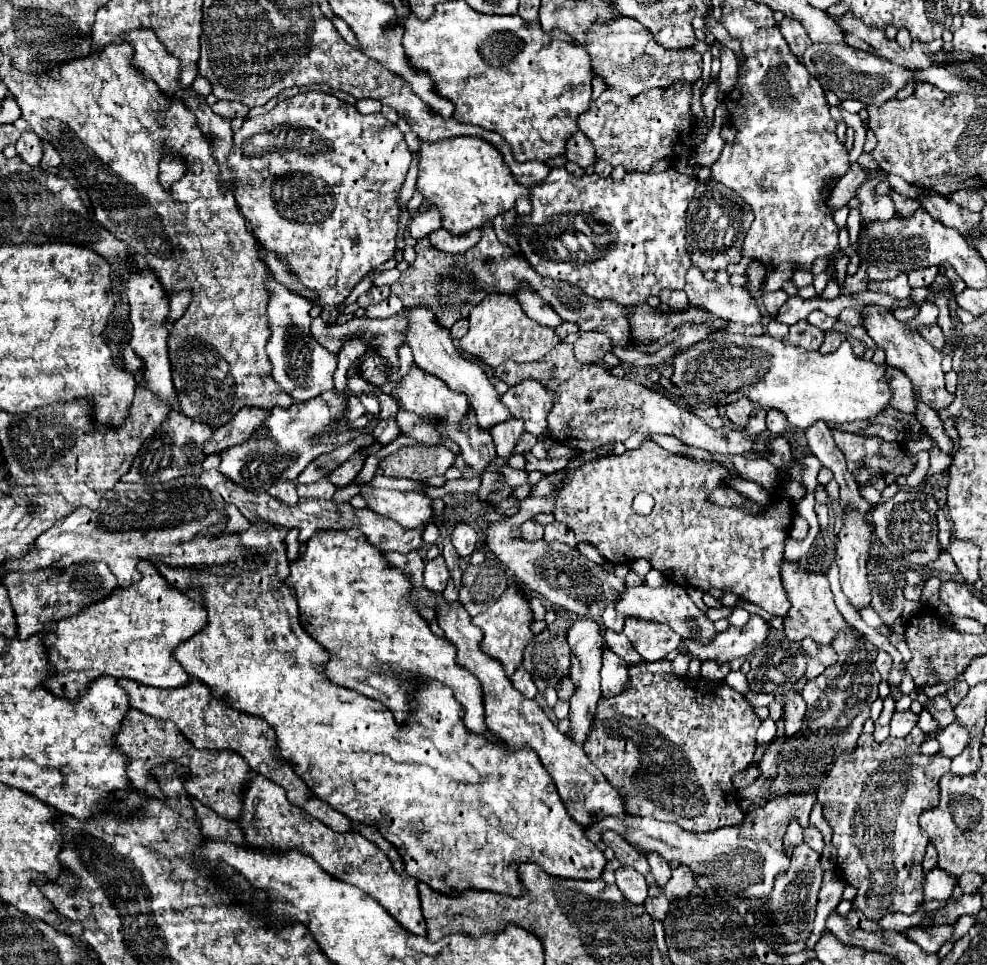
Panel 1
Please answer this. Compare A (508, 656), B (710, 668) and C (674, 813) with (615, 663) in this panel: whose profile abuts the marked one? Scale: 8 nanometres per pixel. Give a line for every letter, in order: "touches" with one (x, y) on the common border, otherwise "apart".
A: apart
B: apart
C: touches (623, 690)

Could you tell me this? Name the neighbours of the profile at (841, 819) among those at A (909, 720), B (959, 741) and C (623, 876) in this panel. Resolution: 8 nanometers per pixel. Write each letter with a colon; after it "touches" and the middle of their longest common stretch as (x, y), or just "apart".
A: touches (904, 735)
B: touches (944, 756)
C: apart

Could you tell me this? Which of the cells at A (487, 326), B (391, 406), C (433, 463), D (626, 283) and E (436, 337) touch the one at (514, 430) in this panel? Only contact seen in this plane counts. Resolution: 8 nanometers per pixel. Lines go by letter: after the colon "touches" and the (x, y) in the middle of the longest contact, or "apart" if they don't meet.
A: apart
B: apart
C: apart
D: apart
E: touches (500, 422)

